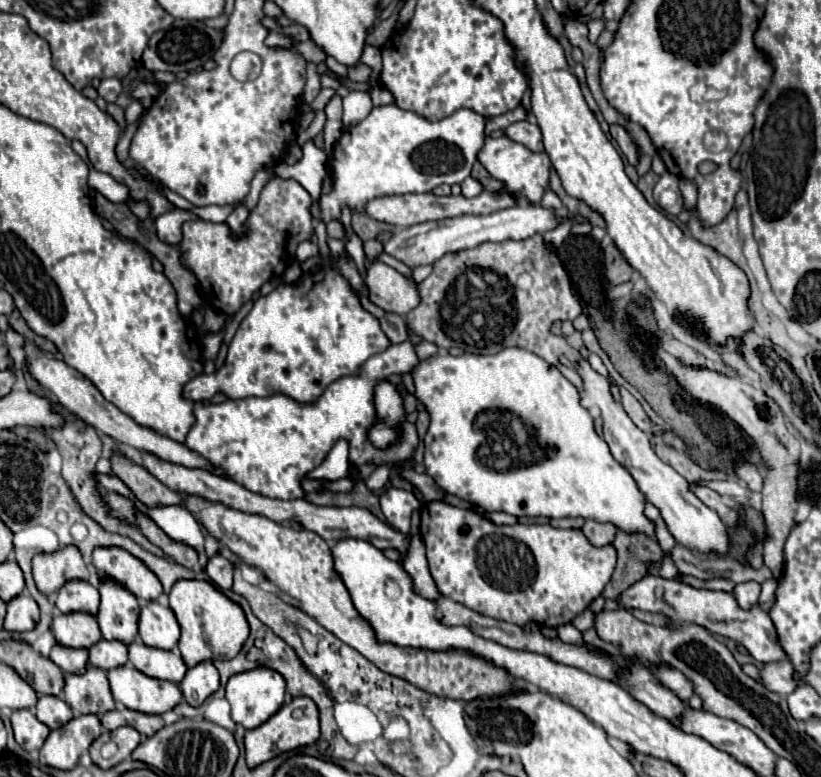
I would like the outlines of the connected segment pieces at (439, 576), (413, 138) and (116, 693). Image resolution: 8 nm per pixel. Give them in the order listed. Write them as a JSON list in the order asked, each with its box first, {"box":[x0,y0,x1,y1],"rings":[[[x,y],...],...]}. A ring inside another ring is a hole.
[{"box":[420,502,616,628],"rings":[[[446,502],[426,504],[426,508],[422,510],[420,532],[426,544],[430,574],[438,590],[446,598],[456,600],[484,616],[512,622],[518,626],[530,620],[538,622],[540,626],[552,626],[552,628],[572,622],[576,614],[588,608],[590,602],[602,594],[616,566],[616,548],[612,544],[606,544],[602,548],[592,546],[582,530],[562,530],[562,528],[552,528],[550,524],[496,526],[494,522],[472,510],[462,510]],[[522,542],[530,550],[522,550]]]},{"box":[310,104,486,224],"rings":[[[394,104],[376,106],[372,112],[358,122],[356,126],[348,128],[348,146],[340,146],[340,152],[334,152],[330,158],[332,166],[332,192],[320,196],[310,206],[310,214],[314,220],[322,220],[324,224],[332,220],[340,220],[342,208],[350,208],[352,212],[366,214],[366,204],[380,196],[396,196],[396,194],[426,194],[432,192],[440,184],[460,184],[470,176],[472,164],[476,162],[476,154],[484,144],[484,124],[486,118],[468,110],[460,108],[452,116],[440,122],[428,122],[414,112],[400,110]]]},{"box":[108,664,182,714],"rings":[[[132,664],[108,670],[108,680],[112,696],[120,706],[144,714],[164,714],[182,700],[178,684],[150,678]]]}]

